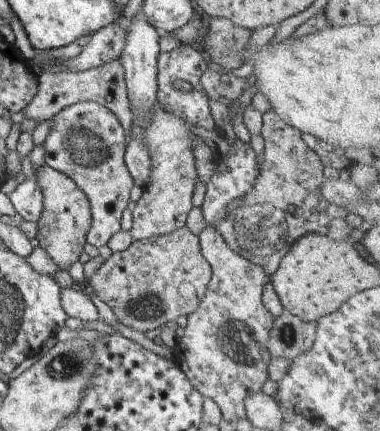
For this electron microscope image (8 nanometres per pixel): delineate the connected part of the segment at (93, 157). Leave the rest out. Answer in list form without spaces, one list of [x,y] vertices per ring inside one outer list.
[[[85,100],[62,109],[53,117],[53,129],[44,141],[44,163],[68,175],[88,197],[92,224],[86,242],[97,248],[107,246],[111,235],[121,231],[121,217],[129,203],[134,179],[124,162],[123,127],[105,105]]]

